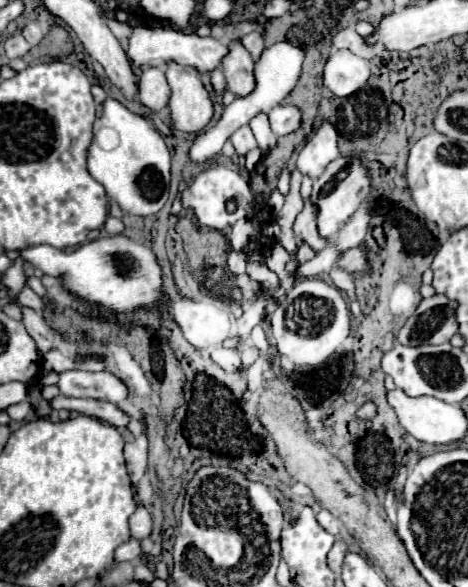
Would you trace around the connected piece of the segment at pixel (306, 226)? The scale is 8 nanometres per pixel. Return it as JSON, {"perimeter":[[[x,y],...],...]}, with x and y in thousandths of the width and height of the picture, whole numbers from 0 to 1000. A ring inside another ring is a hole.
{"perimeter":[[[652,342],[647,359],[635,366],[626,390],[630,390],[630,400],[635,400],[639,407],[647,407],[656,417],[665,417],[673,428],[686,428],[686,424],[699,417],[699,411],[686,407],[682,397],[677,397],[673,353],[669,353],[660,342]]]}

